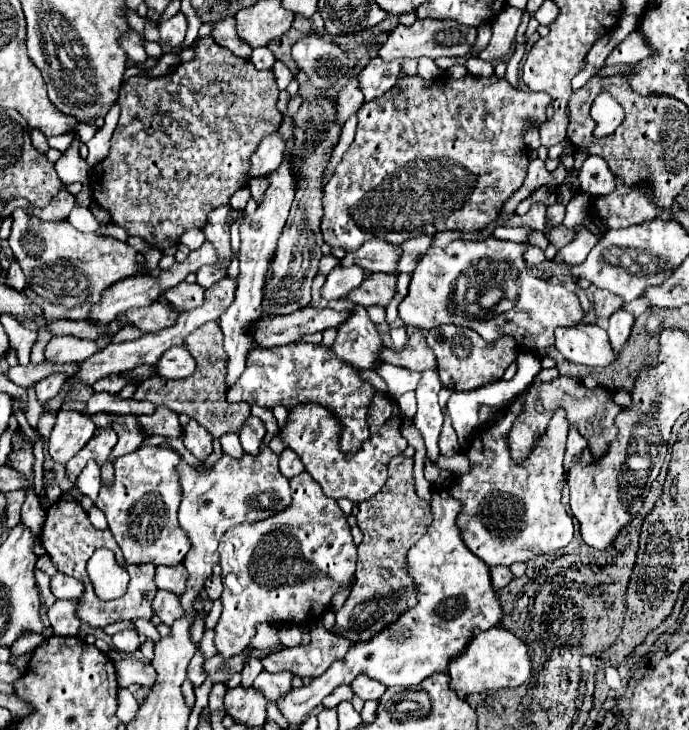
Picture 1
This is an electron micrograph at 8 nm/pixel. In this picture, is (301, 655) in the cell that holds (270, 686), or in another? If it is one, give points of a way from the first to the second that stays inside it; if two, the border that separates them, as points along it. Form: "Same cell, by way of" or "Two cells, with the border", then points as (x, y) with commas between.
Two cells, with the border (264, 669), (270, 673), (289, 671), (292, 672), (294, 675)

